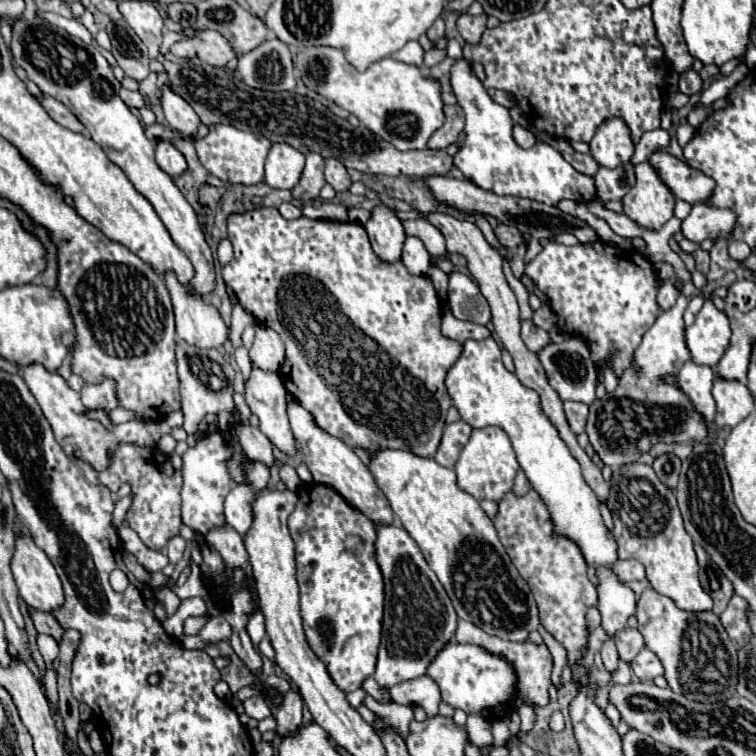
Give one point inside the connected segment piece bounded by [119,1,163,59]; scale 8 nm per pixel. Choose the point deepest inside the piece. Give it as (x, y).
(145, 20)

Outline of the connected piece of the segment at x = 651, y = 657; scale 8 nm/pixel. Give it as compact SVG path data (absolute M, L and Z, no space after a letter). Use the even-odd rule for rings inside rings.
M647 647L633 659L631 667L641 681L653 681L657 675L663 675L663 665L661 665L659 657L653 651L649 651Z

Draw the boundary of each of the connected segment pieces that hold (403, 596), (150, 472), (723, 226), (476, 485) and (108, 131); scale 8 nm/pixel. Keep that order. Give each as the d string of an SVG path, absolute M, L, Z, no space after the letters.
M377 525L377 563L385 579L385 617L375 681L383 687L423 677L431 659L453 639L457 613L443 585L429 569L417 543L403 527Z
M119 445L117 451L113 453L111 465L109 469L97 473L93 471L87 463L77 461L77 465L81 467L81 471L85 473L87 481L97 485L105 485L111 491L117 491L123 483L131 483L131 489L135 493L133 499L133 507L127 511L127 523L129 527L139 535L139 539L155 551L161 551L167 541L175 535L179 535L179 527L181 527L181 473L175 471L171 467L171 463L153 447L153 449L141 449L137 445Z
M705 203L693 207L689 217L683 221L683 235L695 243L709 237L731 239L735 227L735 213L731 209L717 209Z
M501 427L473 429L469 443L463 447L459 461L455 465L457 485L469 495L473 495L477 501L503 499L503 495L507 495L513 487L513 479L517 471L519 471L519 463L515 459L515 451L511 447L511 441L507 439L507 433Z
M41 17L19 19L13 29L13 59L19 67L27 71L27 77L39 85L39 89L57 101L61 101L91 133L91 139L103 147L107 157L127 175L133 187L153 205L155 213L167 227L173 243L187 255L195 275L189 287L207 297L215 289L215 267L213 255L205 241L203 229L199 225L195 209L187 203L183 193L177 189L173 179L155 163L153 143L145 137L141 121L129 111L129 107L119 97L119 81L113 69L97 47L83 43L81 39L69 35L65 29L47 23Z

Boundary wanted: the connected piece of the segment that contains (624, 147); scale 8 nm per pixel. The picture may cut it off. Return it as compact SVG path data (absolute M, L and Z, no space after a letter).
M611 117L597 127L595 137L591 139L591 155L603 167L617 167L627 163L633 155L633 139L627 123L619 117Z

